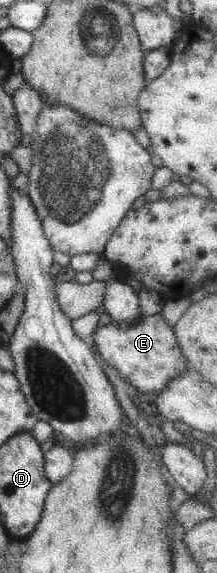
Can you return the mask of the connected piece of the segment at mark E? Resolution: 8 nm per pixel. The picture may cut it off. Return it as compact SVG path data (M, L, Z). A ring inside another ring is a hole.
M158 314L140 316L137 321L110 323L96 327L92 333L94 346L102 360L118 372L120 378L136 392L159 393L166 383L182 374L188 362L182 356L181 348L172 327Z

